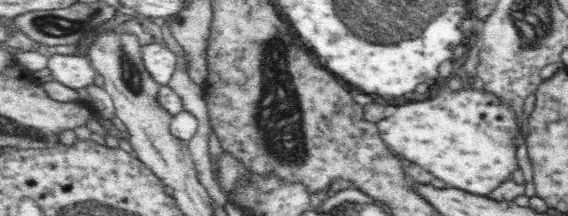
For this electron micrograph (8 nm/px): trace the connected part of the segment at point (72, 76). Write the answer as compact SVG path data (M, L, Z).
M49 55L47 69L51 71L53 81L80 91L93 85L97 75L92 62L83 55Z

